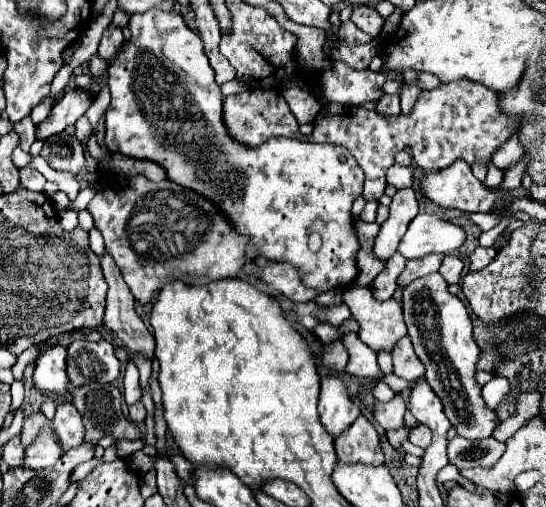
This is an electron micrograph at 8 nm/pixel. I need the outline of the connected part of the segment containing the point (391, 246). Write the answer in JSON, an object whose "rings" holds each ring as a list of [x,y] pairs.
{"rings":[[[413,188],[397,190],[389,208],[391,208],[391,214],[381,224],[381,230],[379,230],[375,244],[373,244],[373,256],[379,258],[383,264],[387,264],[389,258],[397,252],[399,240],[403,238],[411,218],[415,218],[419,214],[415,190]]]}

